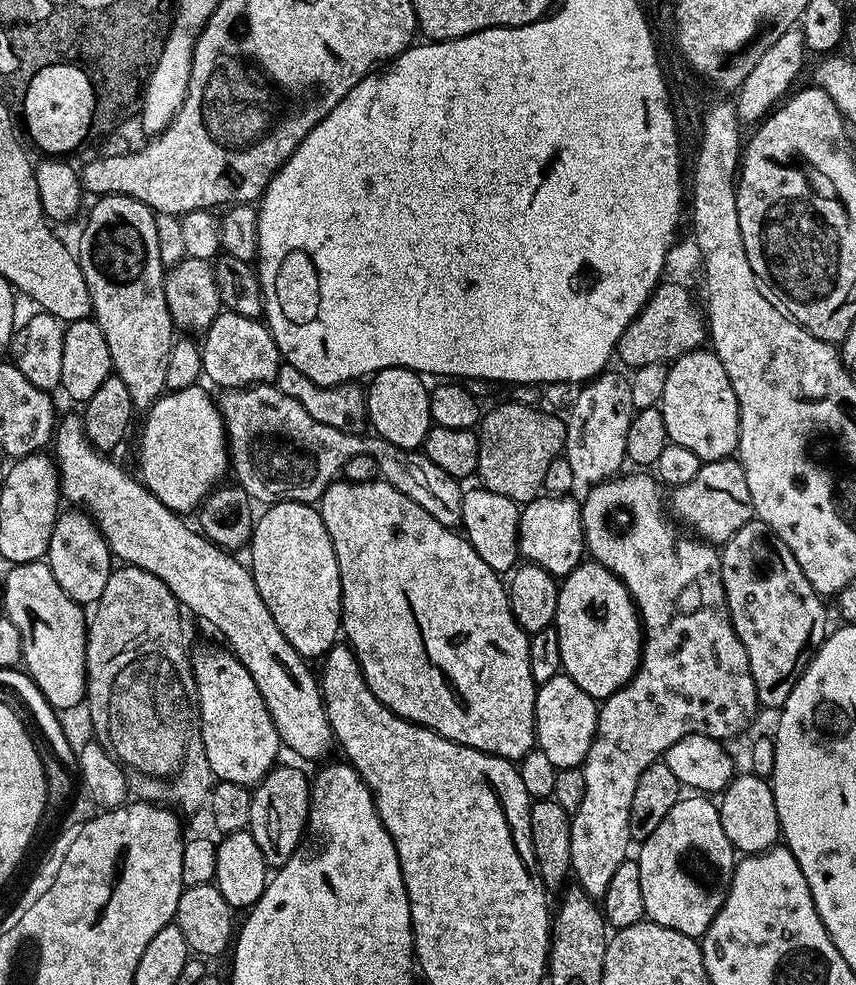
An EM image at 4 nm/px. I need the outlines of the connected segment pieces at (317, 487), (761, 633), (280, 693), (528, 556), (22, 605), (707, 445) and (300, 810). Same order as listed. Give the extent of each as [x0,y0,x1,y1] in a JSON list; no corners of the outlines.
[[218,383,464,529],[719,518,825,710],[50,415,334,761],[520,494,586,578],[3,560,88,710],[658,346,740,462],[247,763,312,866]]

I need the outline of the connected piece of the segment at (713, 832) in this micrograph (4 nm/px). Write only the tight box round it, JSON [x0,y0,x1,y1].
[639,795,738,937]

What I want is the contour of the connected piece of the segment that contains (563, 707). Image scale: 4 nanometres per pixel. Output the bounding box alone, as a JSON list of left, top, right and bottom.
[536,675,597,770]

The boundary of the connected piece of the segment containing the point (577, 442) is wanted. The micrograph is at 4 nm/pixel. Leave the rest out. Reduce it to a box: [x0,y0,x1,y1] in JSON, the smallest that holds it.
[564,370,635,486]

